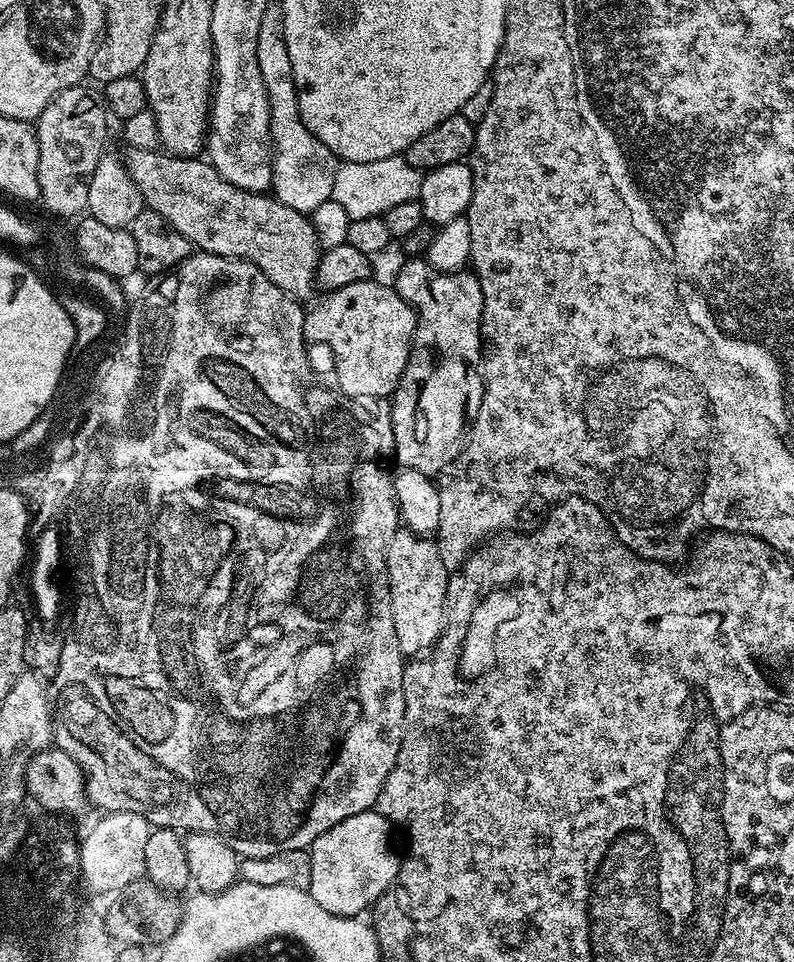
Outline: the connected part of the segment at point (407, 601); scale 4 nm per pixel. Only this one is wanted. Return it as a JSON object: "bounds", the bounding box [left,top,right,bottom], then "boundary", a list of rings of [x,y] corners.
{"bounds":[386,526,450,657],"boundary":[[[403,526],[397,528],[394,538],[390,538],[390,546],[386,546],[386,570],[398,646],[405,657],[419,657],[427,653],[444,632],[450,570],[442,566],[442,554],[438,554],[435,539],[418,536]]]}

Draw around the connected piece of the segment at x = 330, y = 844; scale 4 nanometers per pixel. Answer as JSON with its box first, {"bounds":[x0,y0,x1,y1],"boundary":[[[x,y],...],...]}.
{"bounds":[308,810,401,917],"boundary":[[[375,810],[354,814],[322,834],[310,849],[308,893],[330,914],[359,917],[369,911],[368,903],[379,901],[383,892],[396,882],[401,857],[392,849],[393,825]]]}

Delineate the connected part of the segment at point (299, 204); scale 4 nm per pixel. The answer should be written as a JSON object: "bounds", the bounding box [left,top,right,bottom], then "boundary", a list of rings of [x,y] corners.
{"bounds":[258,2,340,215],"boundary":[[[278,2],[268,4],[262,17],[262,26],[258,26],[258,70],[262,74],[270,110],[268,133],[271,134],[273,146],[271,191],[283,205],[309,215],[331,199],[334,177],[340,164],[333,151],[318,137],[310,134],[309,128],[302,122],[293,66],[285,42],[284,9]]]}

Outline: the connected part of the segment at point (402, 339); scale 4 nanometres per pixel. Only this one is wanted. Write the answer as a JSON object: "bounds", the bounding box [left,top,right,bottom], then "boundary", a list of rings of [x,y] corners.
{"bounds":[304,280,416,398],"boundary":[[[378,280],[350,282],[350,286],[331,289],[321,304],[313,303],[313,308],[307,309],[304,318],[305,341],[320,341],[334,350],[335,387],[353,398],[391,397],[412,349],[416,312],[396,293],[395,287],[387,288]]]}

